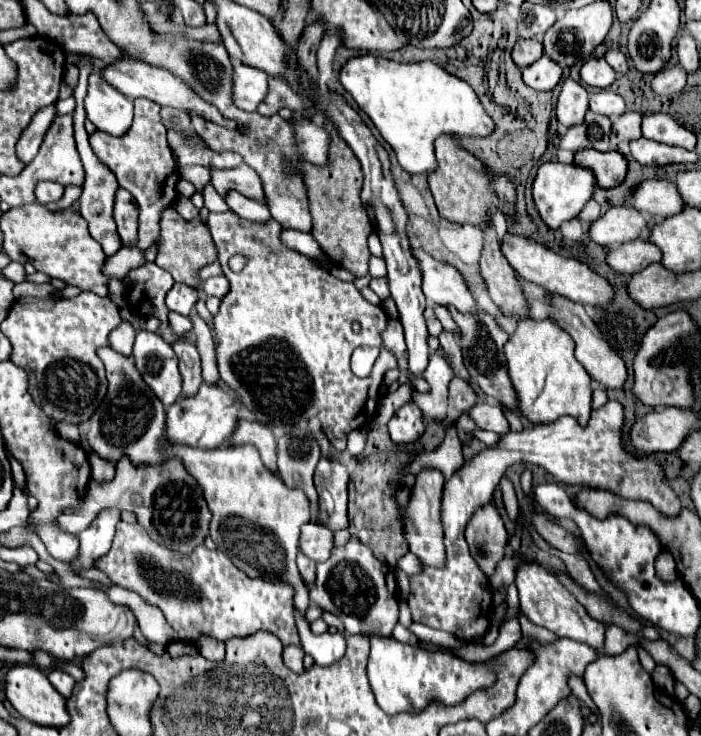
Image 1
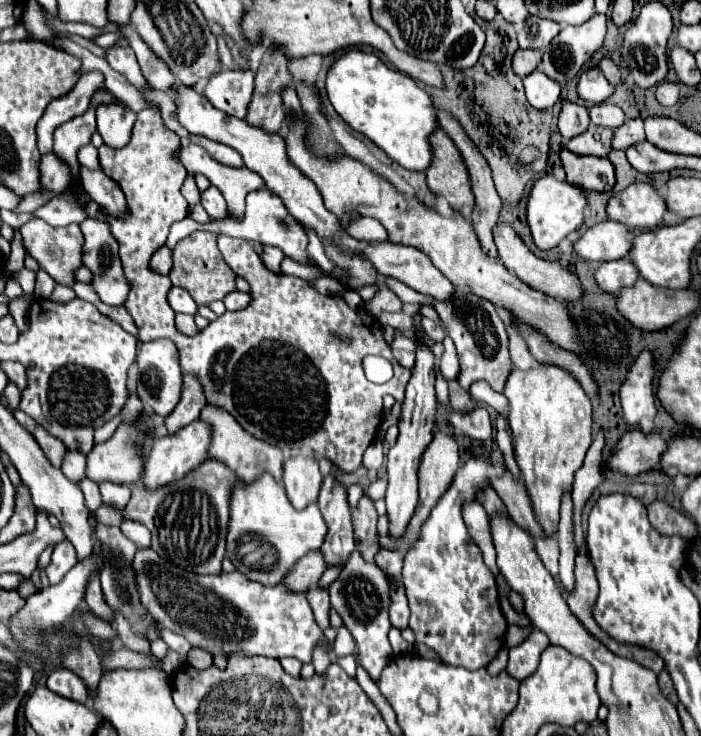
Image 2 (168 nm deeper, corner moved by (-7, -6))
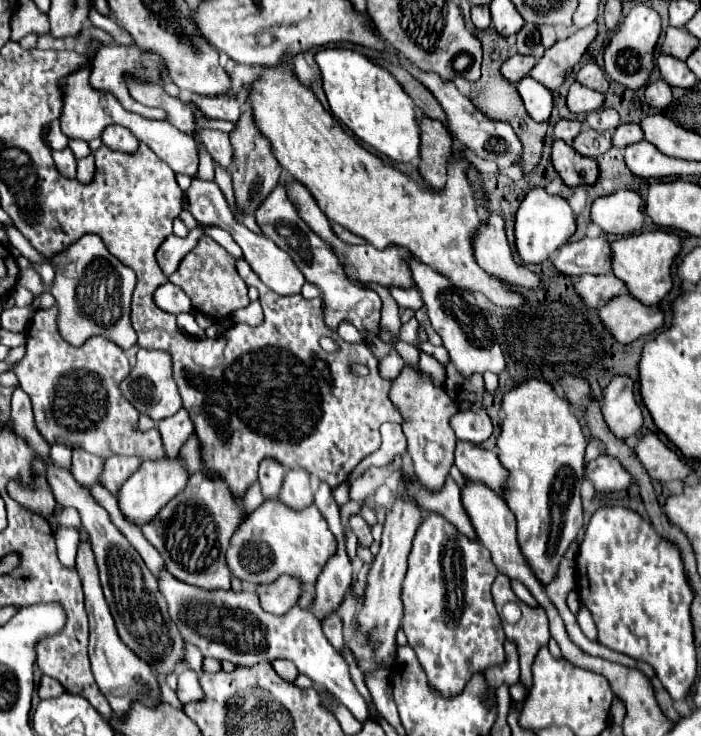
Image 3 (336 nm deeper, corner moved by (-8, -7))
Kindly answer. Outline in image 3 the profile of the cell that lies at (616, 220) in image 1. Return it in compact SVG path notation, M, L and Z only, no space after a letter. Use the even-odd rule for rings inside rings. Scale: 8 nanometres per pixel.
M607 236L583 238L579 242L567 242L553 258L559 272L569 276L583 274L609 274L613 266L611 244Z

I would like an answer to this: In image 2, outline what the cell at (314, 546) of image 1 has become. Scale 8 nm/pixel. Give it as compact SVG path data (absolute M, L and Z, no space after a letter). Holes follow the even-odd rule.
M312 551L290 567L288 575L282 579L282 585L286 587L286 591L306 593L308 589L318 585L318 579L322 577L324 571L326 571L326 563L322 559L322 553Z

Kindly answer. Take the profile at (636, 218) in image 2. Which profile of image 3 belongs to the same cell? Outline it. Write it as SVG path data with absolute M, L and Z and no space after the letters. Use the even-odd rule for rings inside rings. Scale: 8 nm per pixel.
M621 190L613 196L601 196L593 202L591 220L607 234L623 236L643 228L645 212L643 198L633 190Z

